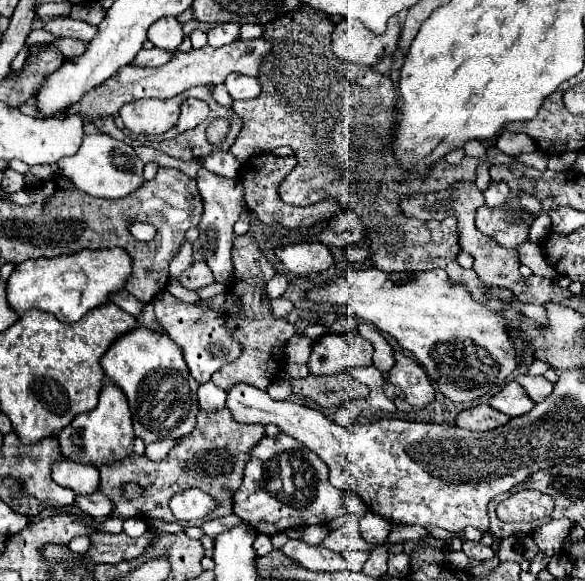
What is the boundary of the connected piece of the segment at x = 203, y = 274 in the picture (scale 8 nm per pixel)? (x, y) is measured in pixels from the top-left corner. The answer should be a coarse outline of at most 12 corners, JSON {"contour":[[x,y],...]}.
{"contour":[[195,261],[181,273],[183,287],[195,291],[213,283],[205,261]]}

